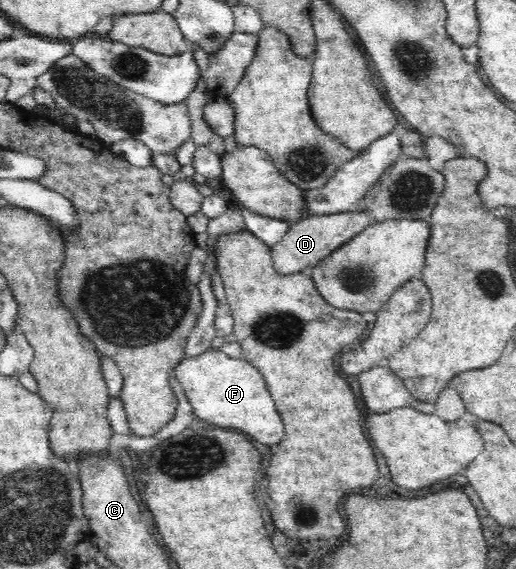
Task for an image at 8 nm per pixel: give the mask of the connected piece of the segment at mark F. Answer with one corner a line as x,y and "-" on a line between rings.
208,350
176,363
174,375
193,407
196,417
206,423
232,427
248,433
262,445
274,445
284,439
284,425
270,399
262,375
241,358
230,358
222,350

